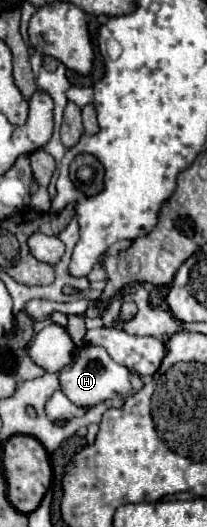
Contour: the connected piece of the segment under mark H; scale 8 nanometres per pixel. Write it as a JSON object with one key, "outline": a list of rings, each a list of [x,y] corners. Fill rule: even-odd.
{"outline":[[[81,346],[75,354],[73,364],[59,372],[61,390],[75,406],[83,406],[83,408],[97,406],[97,404],[101,404],[105,400],[113,400],[117,396],[127,396],[131,392],[129,376],[131,376],[129,368],[113,362],[113,358],[109,358],[107,350],[101,346]]]}

